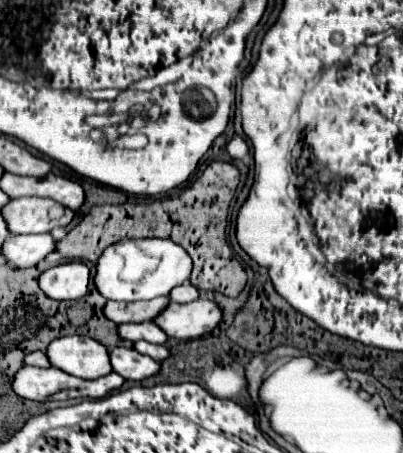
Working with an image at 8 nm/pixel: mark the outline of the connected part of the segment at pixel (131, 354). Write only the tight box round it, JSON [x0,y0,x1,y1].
[110,348,160,380]

